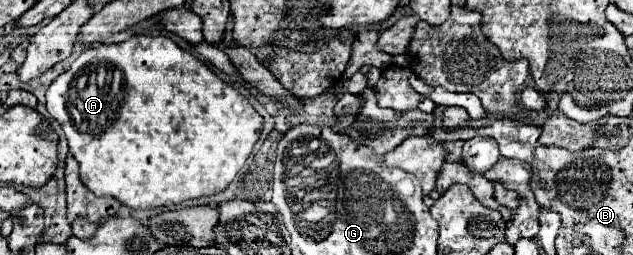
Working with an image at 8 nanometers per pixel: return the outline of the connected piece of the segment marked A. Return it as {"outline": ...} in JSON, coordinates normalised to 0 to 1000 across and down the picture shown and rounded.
{"outline":[[[213,133],[197,165],[188,173],[160,173],[137,188],[106,282],[100,282],[74,353],[74,439],[96,486],[106,557],[109,557],[109,596],[115,620],[125,635],[125,690],[128,714],[150,761],[156,769],[179,769],[191,800],[207,808],[213,824],[229,824],[229,816],[245,816],[245,808],[273,808],[289,784],[305,784],[314,769],[330,769],[336,753],[346,753],[365,722],[371,682],[384,659],[387,627],[393,620],[400,565],[406,557],[412,502],[415,502],[415,463],[403,439],[403,424],[393,408],[393,392],[378,369],[378,353],[362,337],[362,361],[355,361],[355,322],[336,290],[318,235],[311,235],[305,212],[295,196],[286,196],[270,149],[264,141],[229,141],[229,133]]]}

